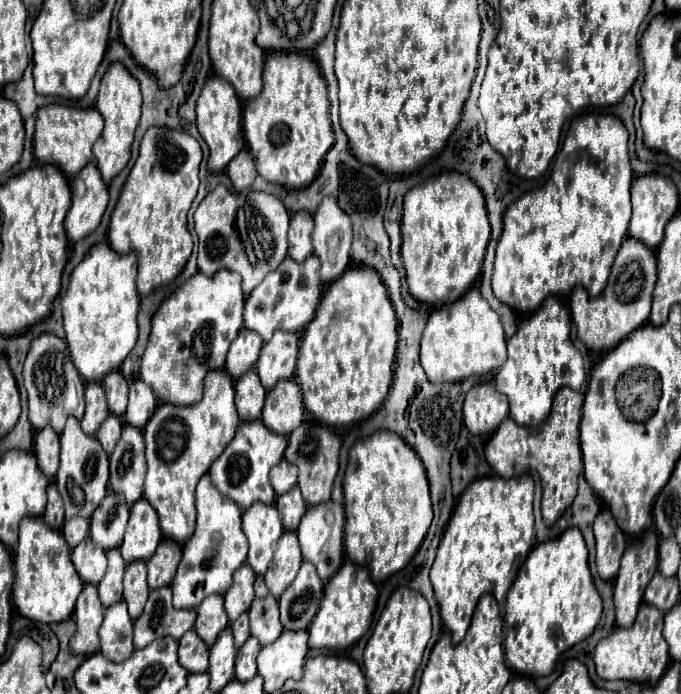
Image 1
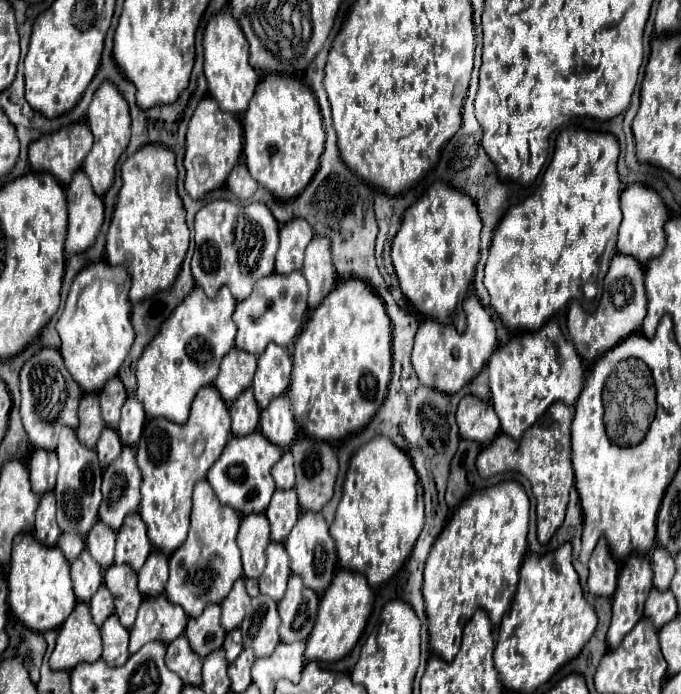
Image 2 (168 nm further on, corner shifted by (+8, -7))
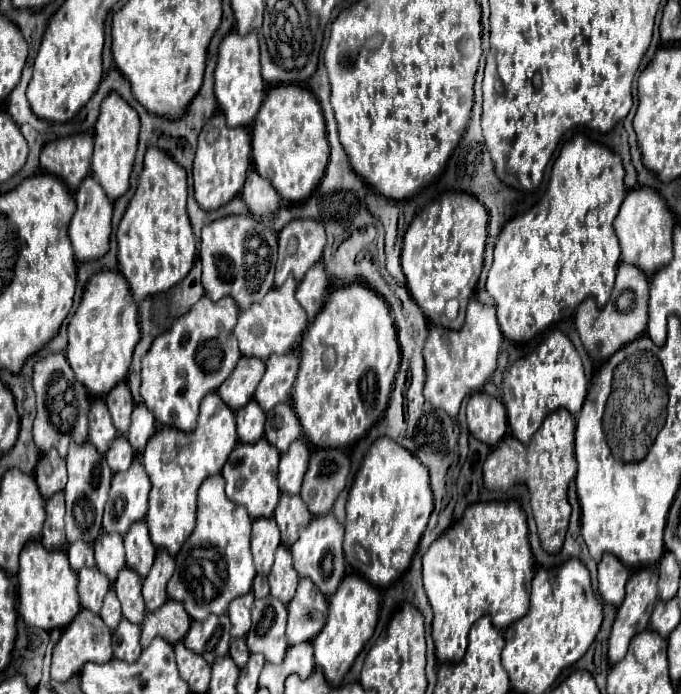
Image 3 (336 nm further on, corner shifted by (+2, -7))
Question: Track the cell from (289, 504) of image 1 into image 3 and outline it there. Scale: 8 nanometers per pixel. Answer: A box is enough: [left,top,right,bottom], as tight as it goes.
[274,495,312,547]

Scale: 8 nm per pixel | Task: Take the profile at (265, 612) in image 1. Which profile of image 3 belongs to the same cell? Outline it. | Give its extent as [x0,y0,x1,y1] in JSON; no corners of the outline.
[246,595,288,663]

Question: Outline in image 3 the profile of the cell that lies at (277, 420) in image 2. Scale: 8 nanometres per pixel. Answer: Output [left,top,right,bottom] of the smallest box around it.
[266,403,300,453]

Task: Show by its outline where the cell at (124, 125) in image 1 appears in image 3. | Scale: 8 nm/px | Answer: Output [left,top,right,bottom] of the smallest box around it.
[92,95,140,201]

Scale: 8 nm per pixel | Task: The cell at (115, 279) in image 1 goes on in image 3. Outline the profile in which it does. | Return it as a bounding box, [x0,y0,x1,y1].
[66,271,140,397]

